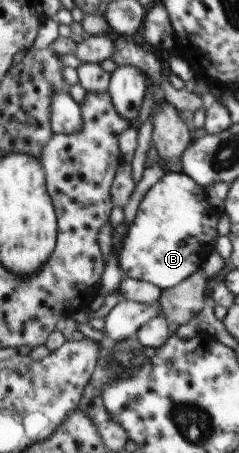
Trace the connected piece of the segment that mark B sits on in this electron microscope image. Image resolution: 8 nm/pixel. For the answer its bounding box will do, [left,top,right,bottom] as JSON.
[119,172,220,288]

